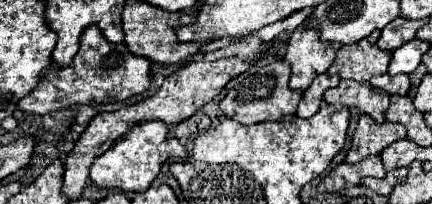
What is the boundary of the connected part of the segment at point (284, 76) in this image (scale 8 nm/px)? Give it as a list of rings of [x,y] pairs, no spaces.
[[[266,61],[266,63],[256,63],[254,67],[250,67],[246,73],[240,73],[238,77],[234,77],[228,83],[228,93],[226,97],[220,101],[220,111],[242,123],[242,125],[254,125],[254,123],[262,123],[262,121],[276,121],[282,119],[284,115],[292,115],[296,113],[298,101],[302,97],[300,91],[292,91],[288,87],[288,79],[290,79],[290,65],[286,61]]]

